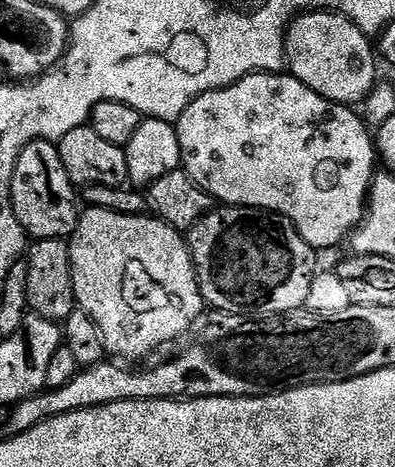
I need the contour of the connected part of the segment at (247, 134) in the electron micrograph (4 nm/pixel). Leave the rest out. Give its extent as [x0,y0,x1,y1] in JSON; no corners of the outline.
[174,72,378,252]

